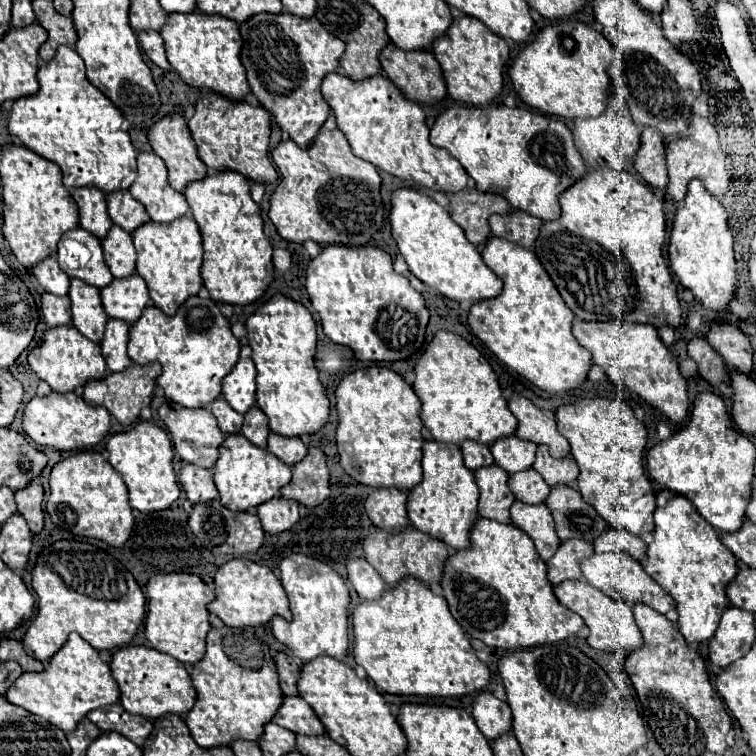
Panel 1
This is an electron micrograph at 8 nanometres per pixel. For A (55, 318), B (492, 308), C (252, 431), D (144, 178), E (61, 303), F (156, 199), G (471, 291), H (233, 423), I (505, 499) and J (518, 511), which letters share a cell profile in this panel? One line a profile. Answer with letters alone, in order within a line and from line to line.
A E
B
C
D F
G
H
I
J

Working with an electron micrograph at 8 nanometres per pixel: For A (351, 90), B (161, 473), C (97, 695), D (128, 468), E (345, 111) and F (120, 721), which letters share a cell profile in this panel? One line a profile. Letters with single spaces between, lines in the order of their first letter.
A E
B D
C
F

